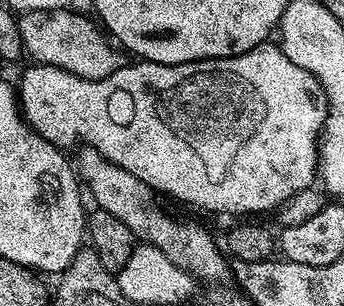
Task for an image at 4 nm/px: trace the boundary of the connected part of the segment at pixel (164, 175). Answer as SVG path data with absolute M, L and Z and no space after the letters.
M267 42L239 56L219 60L197 60L187 64L157 64L151 60L134 63L138 64L127 63L103 80L82 80L77 74L52 65L31 66L32 68L23 74L22 81L17 81L16 84L18 102L27 124L60 150L72 147L79 140L79 145L95 148L105 160L118 168L128 170L128 174L140 178L140 182L149 185L155 193L162 195L163 192L182 204L191 204L192 207L203 208L206 212L227 212L230 216L242 216L245 212L266 212L269 208L270 211L277 210L285 200L300 194L300 190L315 183L316 173L320 168L320 137L323 135L328 115L326 98L322 95L317 78L289 60L277 43Z

